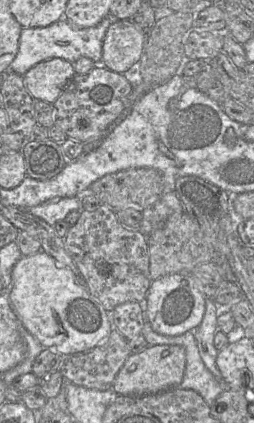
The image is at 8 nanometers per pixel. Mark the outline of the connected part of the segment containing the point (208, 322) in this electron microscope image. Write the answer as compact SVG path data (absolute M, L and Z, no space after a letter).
M207 299L205 303L204 316L194 330L195 342L199 355L211 374L227 388L222 375L216 365L217 350L214 347L214 336L217 331L217 314L216 306L213 299Z

